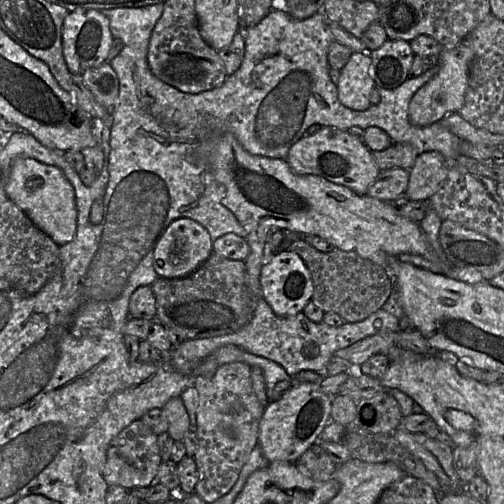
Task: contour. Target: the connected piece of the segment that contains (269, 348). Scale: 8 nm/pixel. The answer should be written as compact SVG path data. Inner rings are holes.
M263 297L257 300L253 316L248 324L239 330L239 336L250 334L257 349L247 351L267 358L280 365L290 377L304 370L320 373L336 351L346 348L376 333L399 332L399 320L382 308L360 322L344 322L341 326L330 326L324 322L313 322L303 312L293 316L276 315Z

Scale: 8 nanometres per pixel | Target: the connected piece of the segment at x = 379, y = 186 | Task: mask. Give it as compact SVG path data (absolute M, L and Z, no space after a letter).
M400 167L380 170L367 195L382 201L391 202L406 191L408 180L409 170Z

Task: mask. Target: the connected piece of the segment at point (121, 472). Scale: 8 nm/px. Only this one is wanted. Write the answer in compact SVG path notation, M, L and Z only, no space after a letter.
M137 419L111 440L106 454L104 478L109 486L118 485L127 490L149 487L156 481L161 463L158 436L141 419Z

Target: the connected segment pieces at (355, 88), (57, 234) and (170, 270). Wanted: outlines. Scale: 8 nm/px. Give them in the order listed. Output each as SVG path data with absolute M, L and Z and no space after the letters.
M354 52L340 70L336 86L338 99L345 107L364 111L372 105L370 98L376 84L372 77L371 64L372 59L368 52Z
M16 157L11 165L5 192L8 199L59 246L74 239L77 228L75 192L61 169L34 158Z
M191 218L173 220L157 242L153 252L153 268L158 276L181 278L194 272L213 253L213 241L207 229Z

